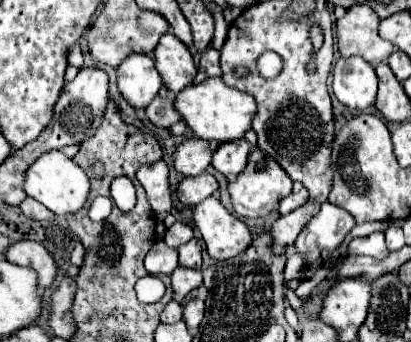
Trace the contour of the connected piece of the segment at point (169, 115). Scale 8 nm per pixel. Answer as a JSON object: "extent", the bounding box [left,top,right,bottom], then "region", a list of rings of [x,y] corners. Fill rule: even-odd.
{"extent":[146,95,180,129],"region":[[[168,95],[166,99],[156,97],[146,107],[146,117],[154,127],[162,127],[162,129],[168,129],[176,121],[180,121],[180,115],[174,109],[174,95]]]}

